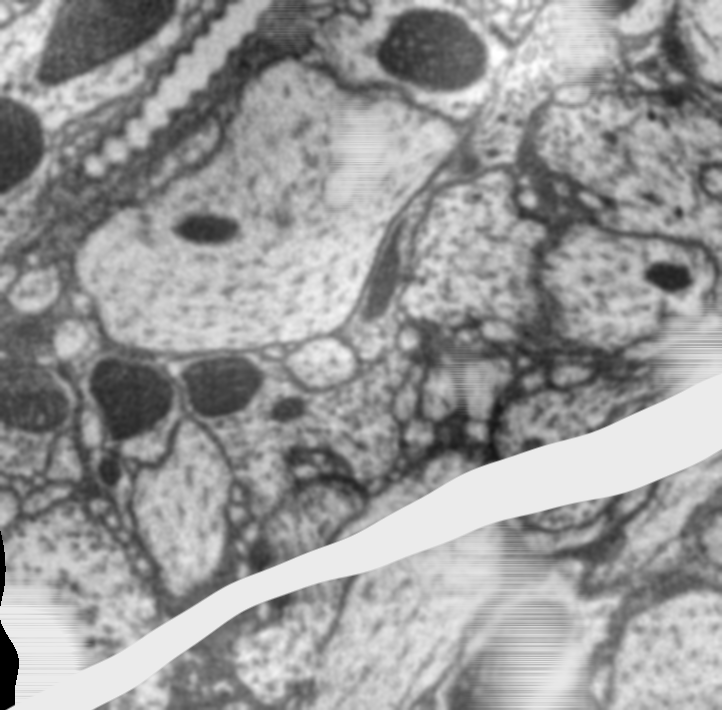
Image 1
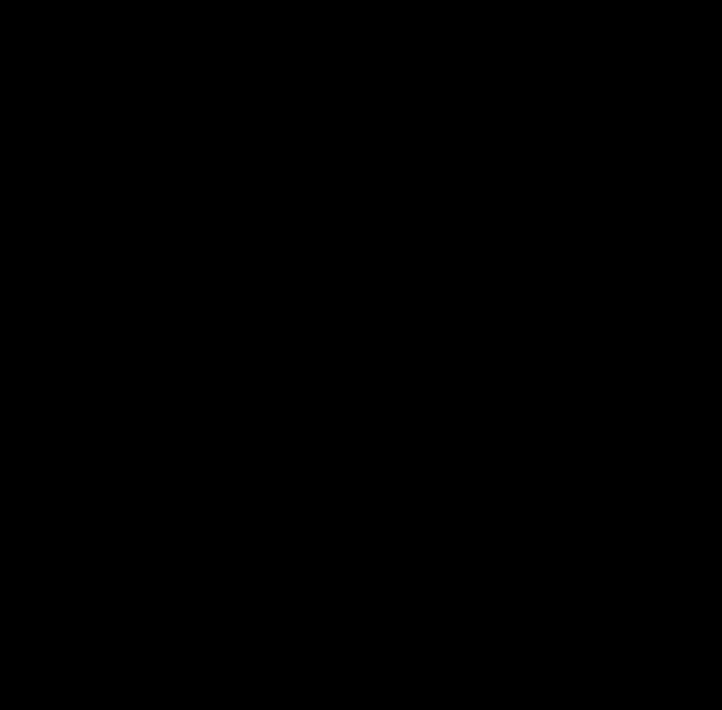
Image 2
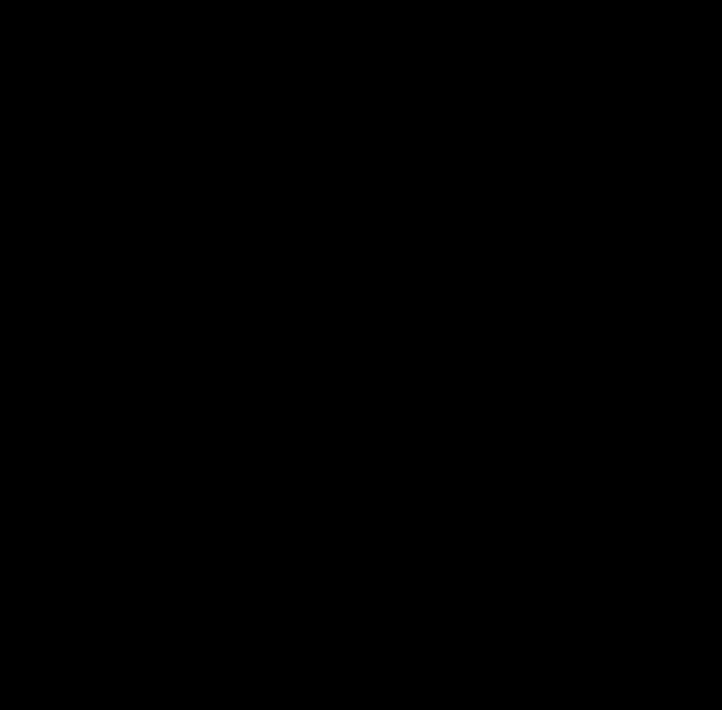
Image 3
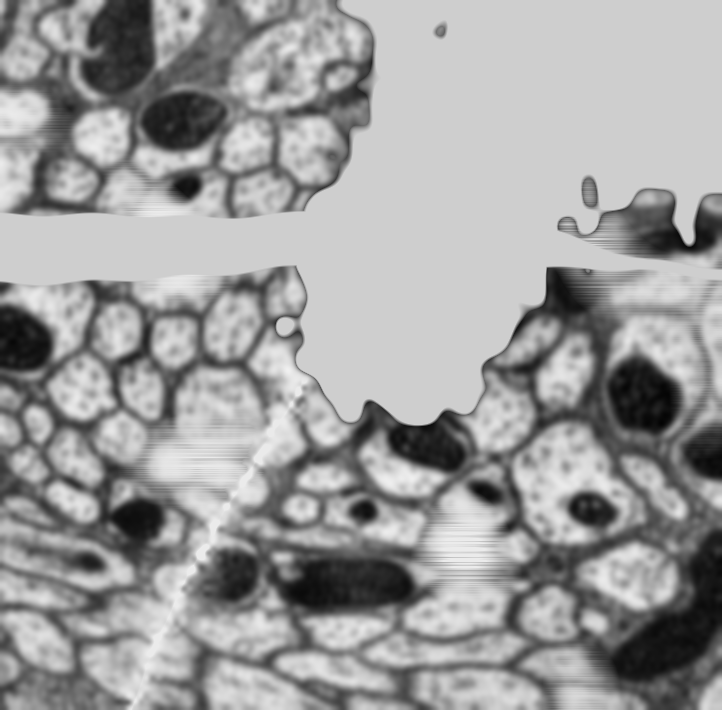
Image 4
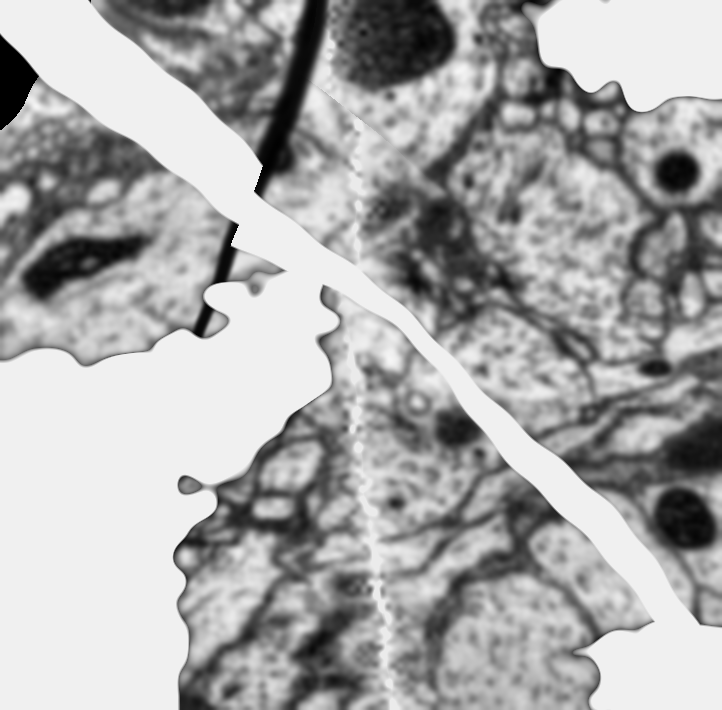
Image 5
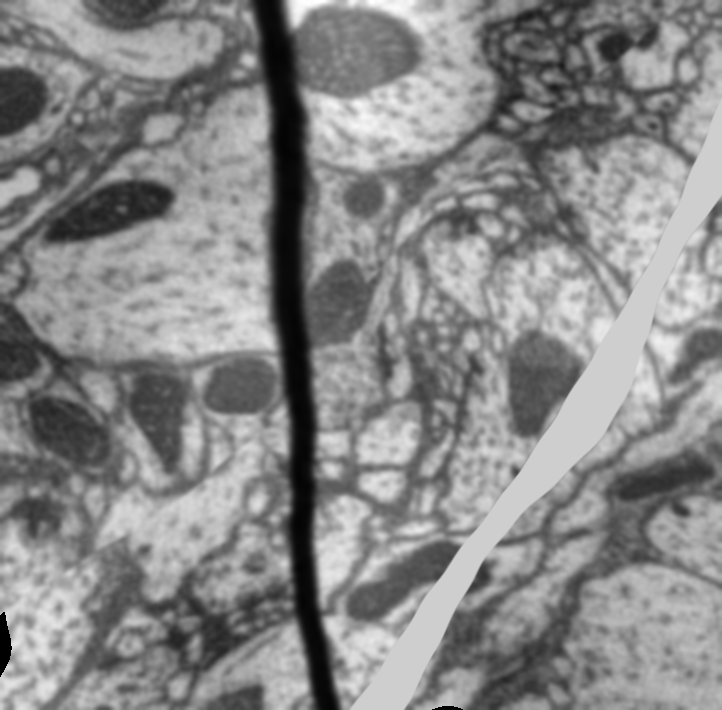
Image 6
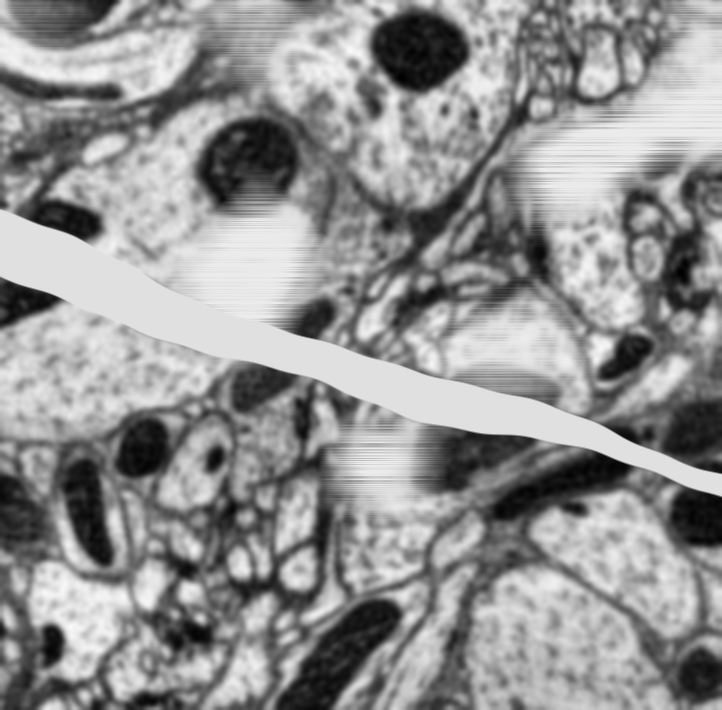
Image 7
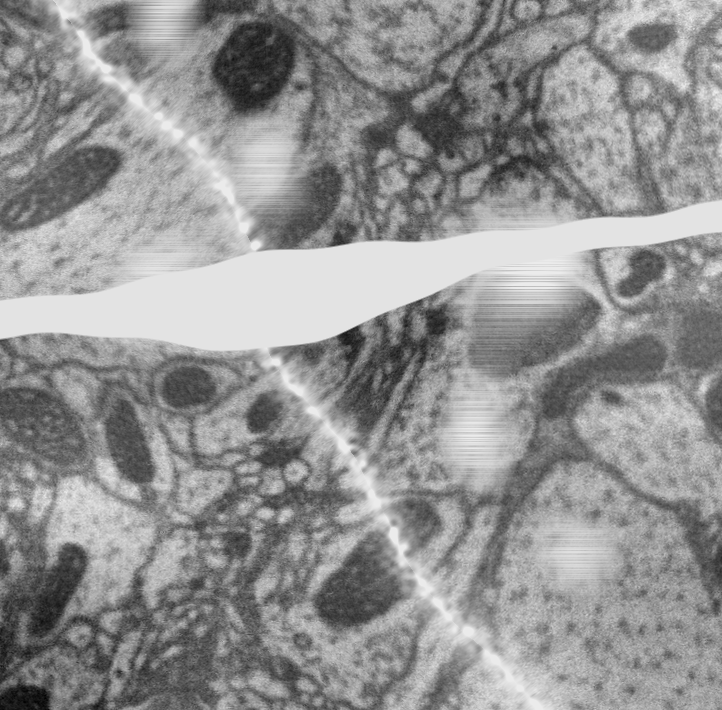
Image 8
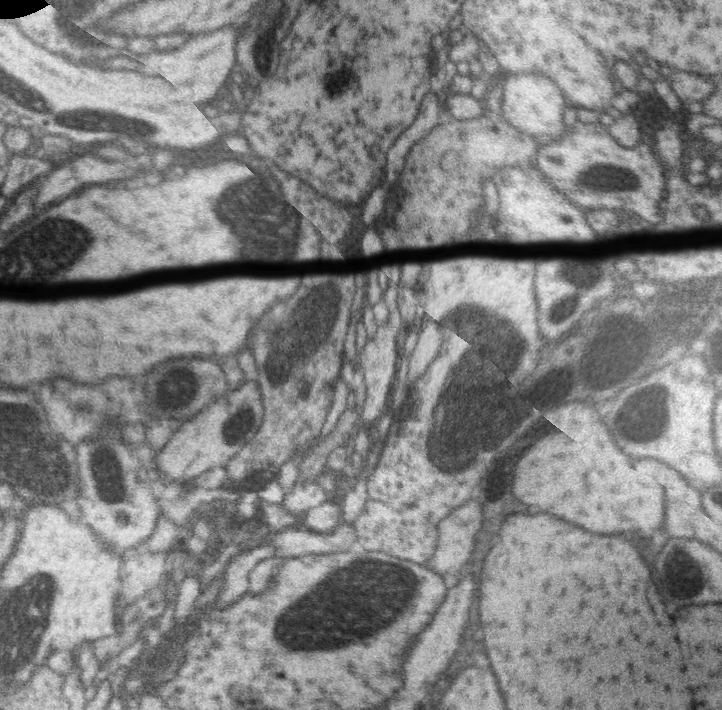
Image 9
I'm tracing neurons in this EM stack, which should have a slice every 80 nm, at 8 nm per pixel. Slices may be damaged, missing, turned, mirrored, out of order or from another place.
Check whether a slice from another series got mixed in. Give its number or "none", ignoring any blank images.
4

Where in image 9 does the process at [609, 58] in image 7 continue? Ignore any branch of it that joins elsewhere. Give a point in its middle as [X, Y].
[533, 104]

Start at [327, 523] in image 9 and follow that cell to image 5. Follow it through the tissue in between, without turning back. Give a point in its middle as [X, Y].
[269, 509]

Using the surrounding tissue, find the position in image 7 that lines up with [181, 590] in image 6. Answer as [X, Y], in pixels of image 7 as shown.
[96, 672]

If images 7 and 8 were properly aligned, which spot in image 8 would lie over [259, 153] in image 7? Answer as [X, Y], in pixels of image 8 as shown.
[274, 42]

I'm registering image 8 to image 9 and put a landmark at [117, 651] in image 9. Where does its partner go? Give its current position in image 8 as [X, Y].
[141, 625]

